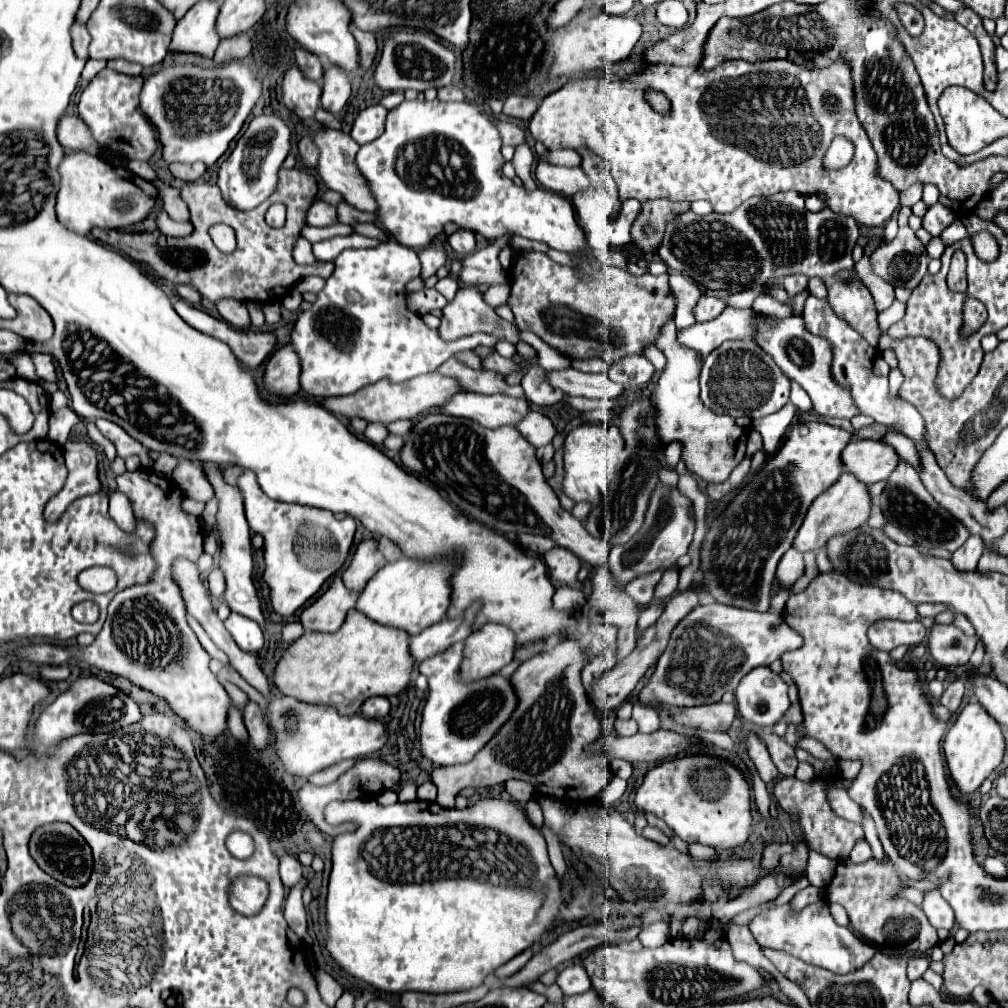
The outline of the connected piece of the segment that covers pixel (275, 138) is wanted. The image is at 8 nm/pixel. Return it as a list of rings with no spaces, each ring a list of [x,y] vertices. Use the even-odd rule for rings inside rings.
[[[256,116],[236,142],[236,148],[218,170],[218,188],[224,200],[238,210],[250,210],[264,202],[278,182],[278,170],[290,152],[290,128],[278,116]]]

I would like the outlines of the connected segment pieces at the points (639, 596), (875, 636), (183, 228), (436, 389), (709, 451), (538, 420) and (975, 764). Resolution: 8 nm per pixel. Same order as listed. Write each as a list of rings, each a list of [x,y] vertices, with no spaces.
[[[656,570],[656,572],[652,572],[652,574],[648,574],[646,578],[636,578],[634,582],[630,582],[630,584],[624,588],[624,592],[626,592],[636,604],[648,606],[648,604],[652,602],[652,598],[654,598],[654,588],[656,588],[656,584],[660,582],[660,576],[662,576],[662,572]]]
[[[878,620],[868,628],[868,640],[872,648],[890,652],[896,646],[916,646],[924,640],[926,628],[914,620],[914,622],[902,622],[902,620]]]
[[[158,210],[156,212],[156,226],[158,226],[158,230],[162,230],[168,236],[182,236],[182,234],[190,234],[192,232],[192,224],[190,222],[176,222],[166,214],[166,210]]]
[[[428,372],[428,374],[420,374],[416,378],[410,378],[406,382],[388,382],[386,378],[382,378],[380,382],[374,382],[372,386],[364,386],[364,390],[358,390],[356,394],[348,394],[348,396],[336,396],[336,398],[326,398],[322,402],[322,406],[326,410],[330,410],[332,414],[340,414],[346,418],[352,416],[360,416],[368,422],[394,422],[400,418],[412,420],[416,416],[420,416],[422,412],[428,412],[432,406],[438,408],[442,406],[448,398],[452,398],[454,394],[462,392],[464,386],[450,376],[442,376],[440,372]]]
[[[670,318],[656,338],[656,346],[666,356],[666,366],[660,372],[658,388],[654,392],[654,402],[658,410],[658,438],[662,444],[680,442],[682,458],[686,468],[696,474],[704,482],[724,482],[730,472],[744,460],[746,456],[746,440],[748,432],[736,426],[734,418],[712,414],[700,398],[698,398],[698,376],[704,364],[704,358],[694,350],[684,350],[676,346],[676,324]]]
[[[530,410],[520,422],[516,422],[516,430],[536,448],[550,444],[556,434],[556,428],[552,426],[550,418],[546,418],[540,412],[534,412],[534,410]]]
[[[978,702],[966,704],[944,738],[944,756],[950,776],[960,788],[960,792],[964,794],[974,792],[1002,762],[1004,734],[1000,730],[1000,724],[992,716],[988,716],[984,706],[980,706]]]

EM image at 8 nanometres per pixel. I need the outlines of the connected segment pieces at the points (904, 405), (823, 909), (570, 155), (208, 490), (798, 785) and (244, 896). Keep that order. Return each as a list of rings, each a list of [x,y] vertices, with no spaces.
[[[810,294],[804,306],[804,322],[808,330],[812,330],[812,334],[824,336],[832,344],[832,350],[834,350],[832,376],[840,380],[842,386],[850,388],[860,414],[870,416],[874,422],[880,422],[884,426],[892,426],[894,430],[906,434],[914,442],[922,442],[928,448],[926,434],[924,434],[926,426],[924,426],[924,418],[920,416],[920,412],[904,398],[898,398],[898,396],[890,398],[890,388],[888,388],[890,366],[884,362],[878,350],[872,350],[872,346],[868,346],[868,342],[864,342],[864,338],[852,326],[848,326],[844,318],[840,318],[832,310],[828,298],[816,298]]]
[[[824,900],[808,904],[802,910],[794,910],[790,902],[772,904],[770,908],[754,916],[748,928],[760,946],[772,946],[784,950],[808,964],[822,966],[832,972],[856,970],[856,966],[862,966],[874,954],[874,946],[868,940],[856,936],[850,928],[834,922],[828,904]]]
[[[548,150],[544,156],[538,156],[540,162],[556,164],[556,166],[580,166],[580,156],[576,150]]]
[[[180,460],[172,470],[172,480],[188,498],[208,502],[208,498],[214,496],[214,488],[206,480],[206,472],[198,462]]]
[[[782,776],[780,780],[774,782],[774,788],[772,788],[772,796],[776,800],[776,804],[786,812],[790,814],[792,820],[798,822],[806,842],[810,844],[812,850],[828,856],[830,860],[846,860],[850,850],[854,848],[854,844],[858,840],[864,840],[864,828],[856,822],[850,822],[846,818],[840,818],[832,808],[830,808],[830,802],[828,802],[828,788],[830,788],[830,782],[824,780],[822,776],[816,776],[814,780],[810,782],[802,782],[798,780],[796,776]]]
[[[238,876],[232,880],[230,890],[228,890],[228,900],[230,906],[244,914],[244,916],[254,916],[262,910],[262,906],[268,900],[268,884],[258,878],[258,876]]]

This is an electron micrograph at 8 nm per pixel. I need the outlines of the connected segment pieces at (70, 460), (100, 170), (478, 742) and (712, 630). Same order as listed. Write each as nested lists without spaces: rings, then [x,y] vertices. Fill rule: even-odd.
[[[68,440],[63,445],[63,456],[68,468],[68,478],[64,488],[48,500],[44,518],[46,522],[56,522],[62,516],[62,504],[74,502],[84,494],[92,494],[100,490],[98,482],[98,460],[96,452],[89,442]]]
[[[70,152],[58,166],[60,190],[56,194],[56,218],[62,226],[80,236],[88,236],[92,228],[124,228],[140,222],[158,200],[158,192],[152,182],[142,180],[128,168],[112,166],[110,162],[90,156],[86,152]],[[126,202],[126,208],[118,204]]]
[[[456,642],[440,654],[426,658],[418,672],[428,676],[428,700],[424,706],[424,720],[420,726],[422,754],[430,758],[436,766],[464,764],[472,760],[512,718],[518,696],[510,678],[502,674],[492,674],[482,680],[466,682],[460,676],[460,666],[464,660],[464,642]]]
[[[700,604],[670,636],[666,652],[660,656],[654,674],[640,690],[638,700],[646,706],[694,706],[720,700],[724,692],[734,692],[750,670],[770,666],[780,654],[800,648],[800,634],[792,632],[780,614],[740,610],[724,604]]]

